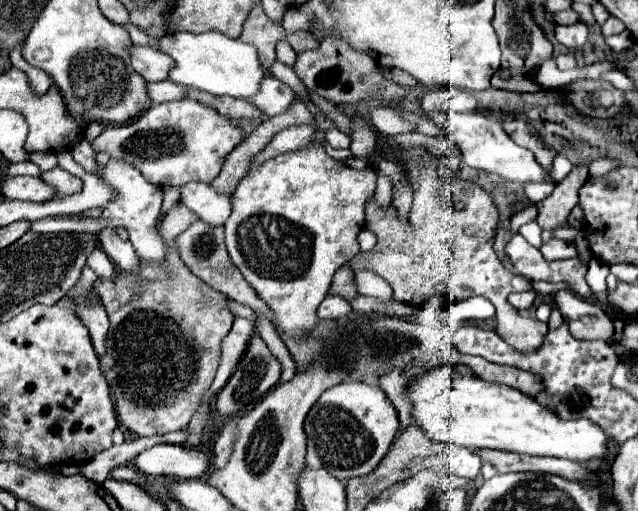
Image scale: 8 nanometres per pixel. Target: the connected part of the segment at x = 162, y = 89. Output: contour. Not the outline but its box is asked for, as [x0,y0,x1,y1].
[148,81,184,103]

